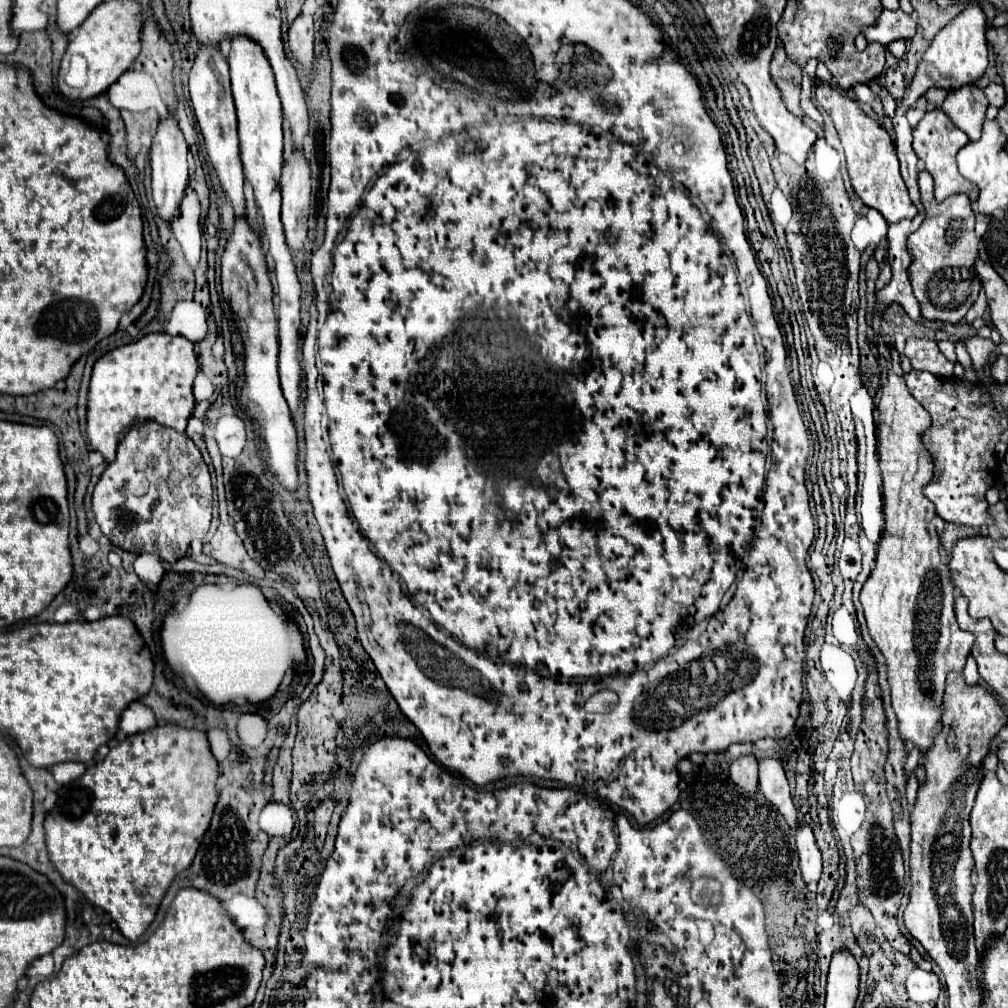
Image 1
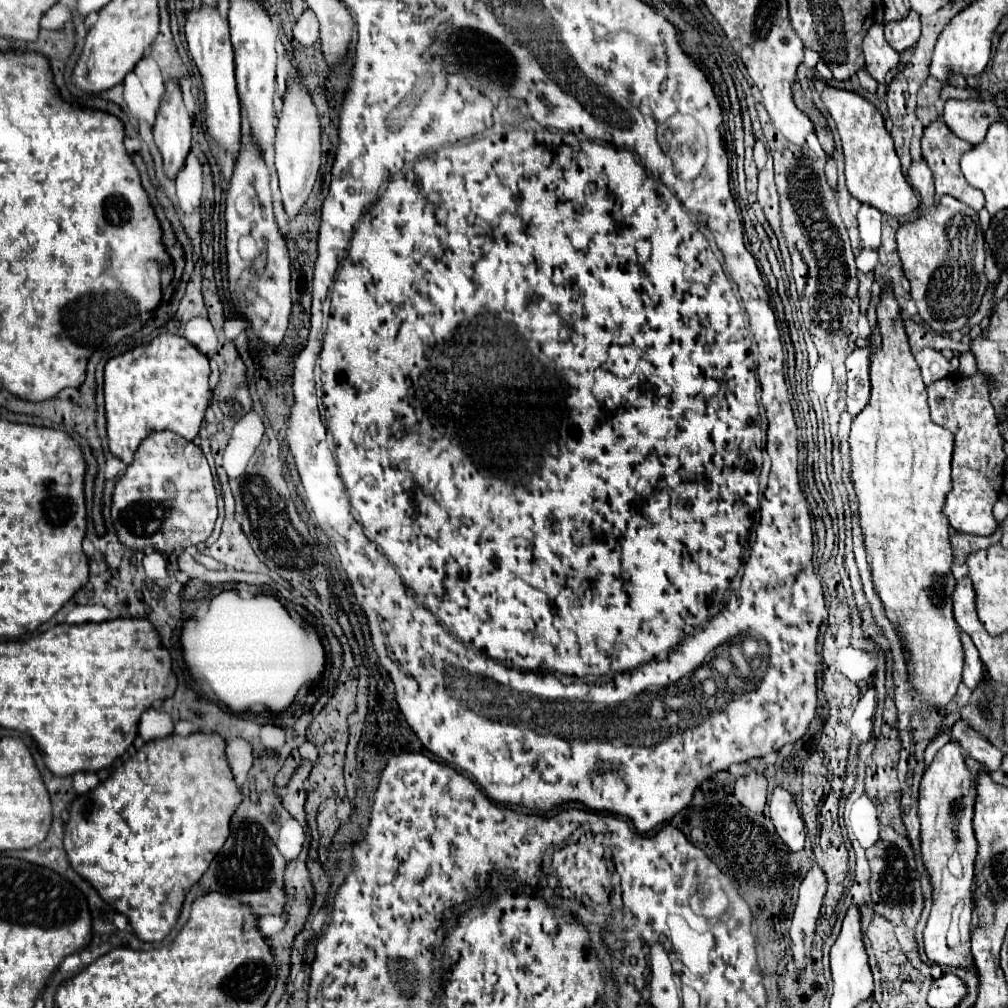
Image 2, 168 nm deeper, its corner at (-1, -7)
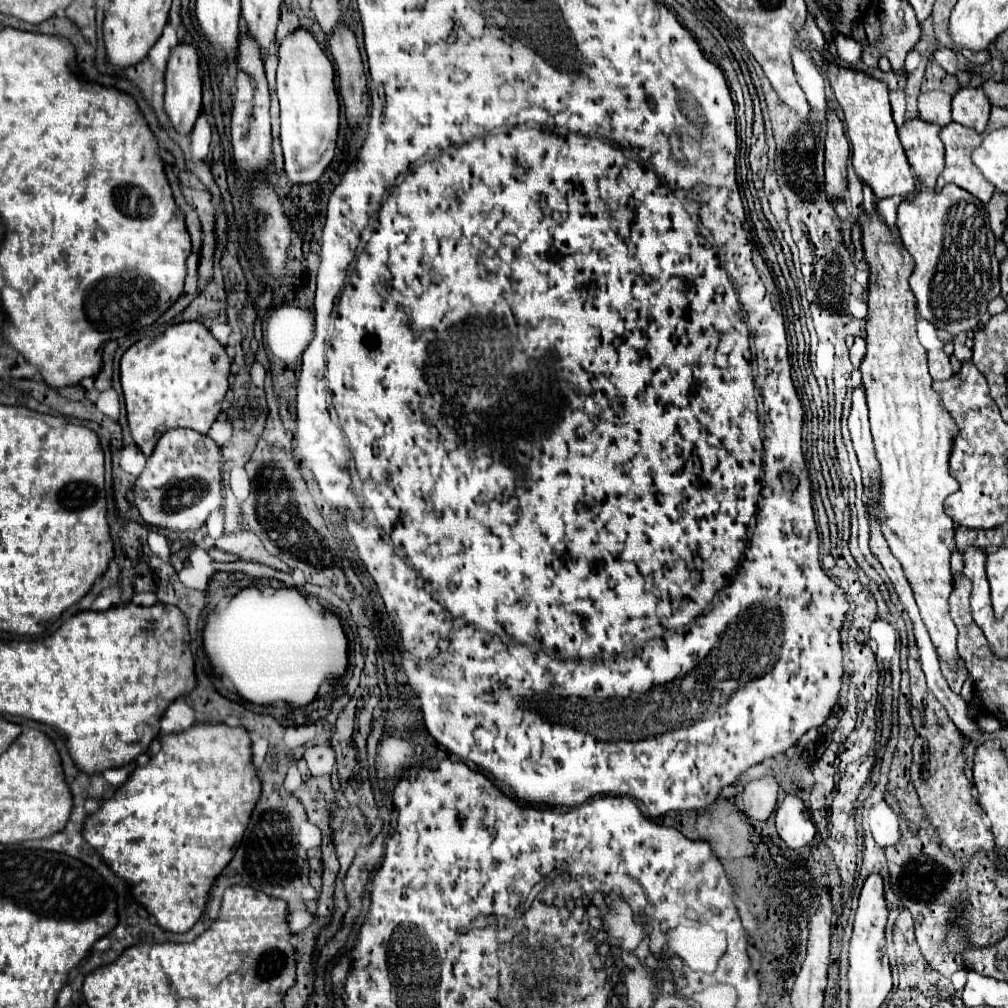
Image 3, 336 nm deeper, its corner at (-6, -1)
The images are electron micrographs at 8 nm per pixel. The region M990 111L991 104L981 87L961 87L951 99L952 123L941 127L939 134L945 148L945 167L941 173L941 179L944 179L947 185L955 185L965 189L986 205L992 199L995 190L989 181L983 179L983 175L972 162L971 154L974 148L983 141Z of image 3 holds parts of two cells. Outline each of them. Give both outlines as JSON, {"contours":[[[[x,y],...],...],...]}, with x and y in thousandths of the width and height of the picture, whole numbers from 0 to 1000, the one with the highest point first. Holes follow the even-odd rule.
{"contours":[[[[953,86],[943,98],[944,121],[977,133],[983,103],[973,86]]],[[[947,121],[934,126],[932,136],[938,147],[938,166],[934,178],[939,184],[957,188],[979,203],[987,188],[981,180],[975,178],[963,158],[964,150],[974,142],[975,135]]]]}

